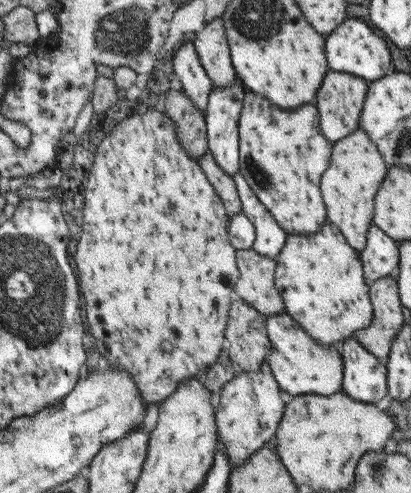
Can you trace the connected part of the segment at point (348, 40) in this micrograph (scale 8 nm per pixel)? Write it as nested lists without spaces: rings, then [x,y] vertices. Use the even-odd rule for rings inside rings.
[[[347,19],[341,23],[325,43],[327,51],[327,63],[331,69],[341,71],[341,73],[353,73],[358,78],[363,78],[367,82],[375,81],[385,75],[391,67],[391,55],[389,55],[390,44],[380,35],[377,30],[371,29],[365,21],[361,19]]]

